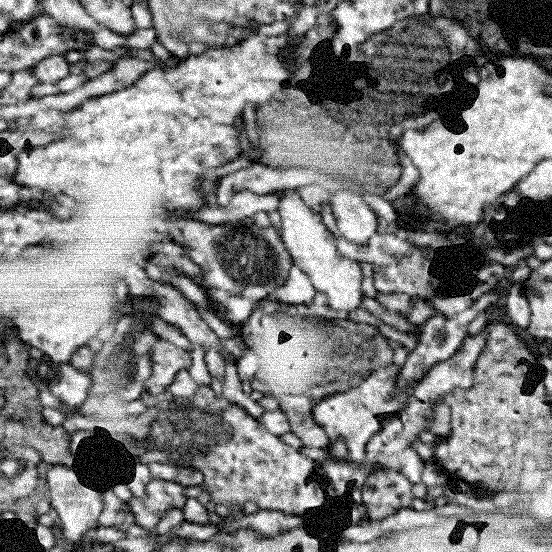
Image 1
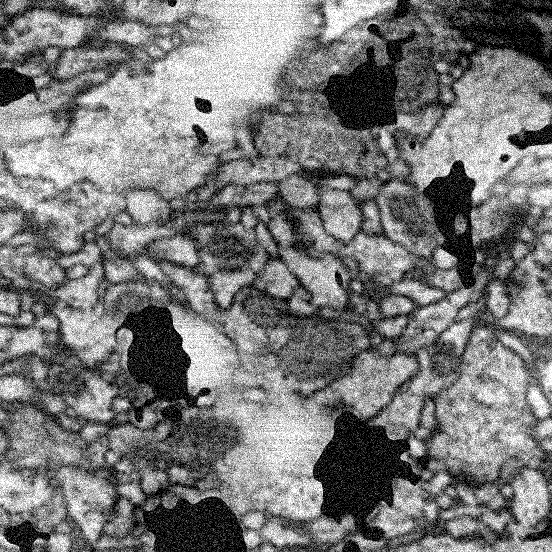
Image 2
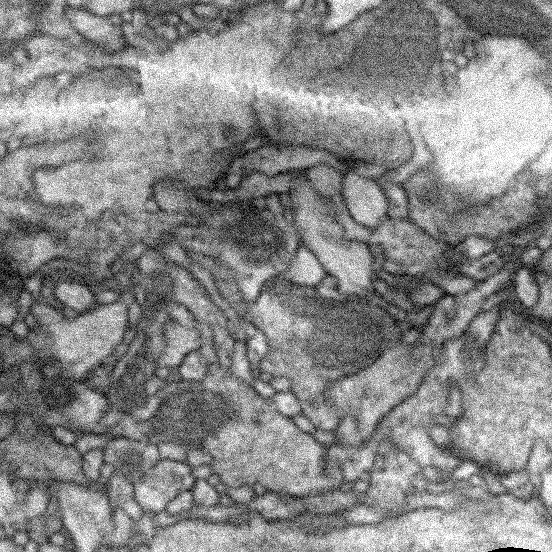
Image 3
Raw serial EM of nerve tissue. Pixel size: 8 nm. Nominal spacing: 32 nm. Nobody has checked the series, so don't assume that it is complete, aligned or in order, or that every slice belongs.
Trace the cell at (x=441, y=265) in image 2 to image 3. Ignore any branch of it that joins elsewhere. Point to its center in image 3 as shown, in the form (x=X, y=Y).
(x=475, y=247)

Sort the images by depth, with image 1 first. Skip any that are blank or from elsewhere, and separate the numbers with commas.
1, 3, 2

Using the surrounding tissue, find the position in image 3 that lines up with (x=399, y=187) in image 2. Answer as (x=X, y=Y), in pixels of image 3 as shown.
(x=427, y=175)

